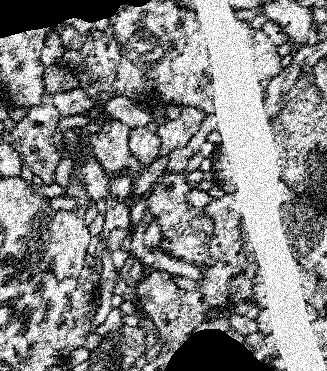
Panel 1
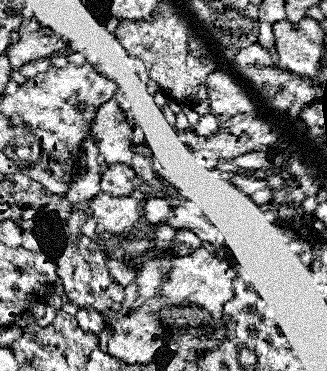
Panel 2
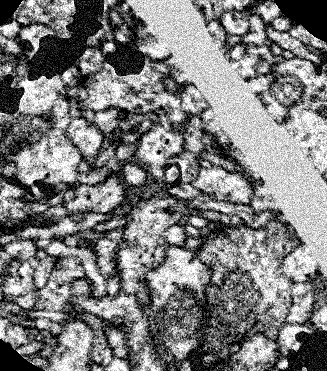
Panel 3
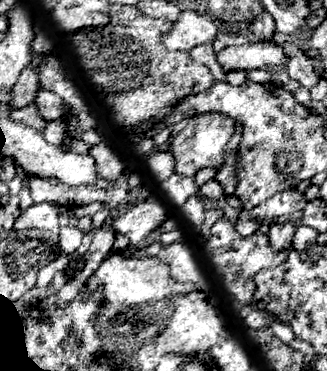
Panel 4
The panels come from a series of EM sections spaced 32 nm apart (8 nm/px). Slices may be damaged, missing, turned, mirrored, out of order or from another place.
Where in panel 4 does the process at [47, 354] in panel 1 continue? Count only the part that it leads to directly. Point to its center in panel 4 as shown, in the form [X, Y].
[64, 342]

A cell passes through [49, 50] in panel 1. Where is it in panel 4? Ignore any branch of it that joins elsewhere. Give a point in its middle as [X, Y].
[304, 237]

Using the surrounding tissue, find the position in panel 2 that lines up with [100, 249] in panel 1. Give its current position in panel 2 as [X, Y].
[215, 238]

